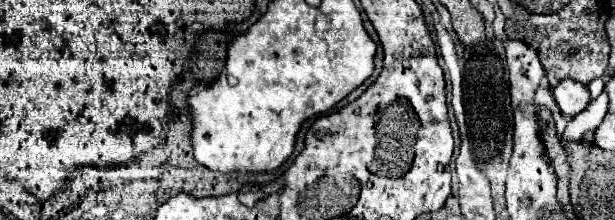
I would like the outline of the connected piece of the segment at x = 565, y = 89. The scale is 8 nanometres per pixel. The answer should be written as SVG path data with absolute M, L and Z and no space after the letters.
M570 78L562 80L554 90L552 90L560 110L564 116L576 116L578 112L584 112L590 104L590 90L582 82L574 82Z

